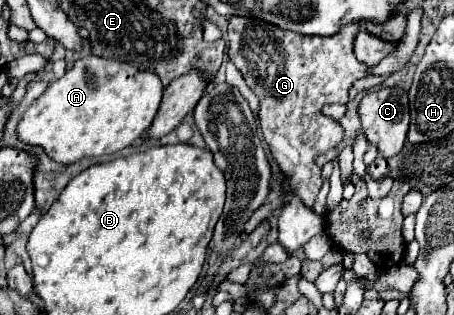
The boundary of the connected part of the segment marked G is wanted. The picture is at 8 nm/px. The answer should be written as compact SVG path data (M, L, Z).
M231 17L229 29L227 29L227 53L235 67L241 71L243 79L255 91L259 97L261 109L259 109L259 125L263 131L263 137L269 145L271 155L279 163L279 167L289 175L291 189L299 193L299 197L309 197L305 203L313 207L315 197L323 185L321 181L321 167L315 165L315 157L319 153L325 153L327 149L337 147L343 141L343 129L337 121L331 117L325 117L321 113L321 107L325 103L347 104L349 102L349 87L353 81L367 77L369 69L363 67L353 55L353 39L359 31L359 23L351 23L351 27L343 27L339 35L333 37L301 37L289 31L279 31L277 27L271 27L259 19L243 19L243 17Z

